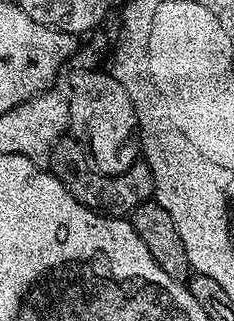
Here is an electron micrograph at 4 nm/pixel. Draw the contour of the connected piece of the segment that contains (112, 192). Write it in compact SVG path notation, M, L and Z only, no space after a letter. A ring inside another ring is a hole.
M74 138L57 140L51 147L51 156L53 161L55 160L53 165L55 175L66 178L63 180L65 190L69 190L69 194L73 194L77 202L89 206L95 212L102 212L105 216L130 217L133 201L135 204L143 204L154 197L155 179L151 173L151 167L146 162L136 162L118 176L103 175L92 167L84 147ZM70 179L75 180L75 184ZM127 196L132 196L133 199L130 200Z

